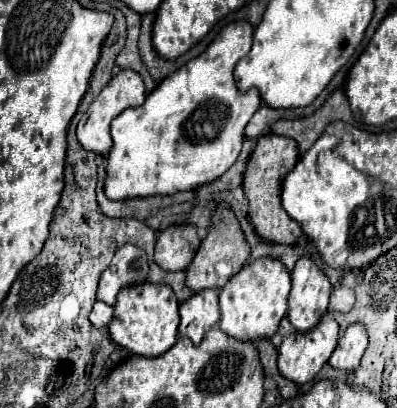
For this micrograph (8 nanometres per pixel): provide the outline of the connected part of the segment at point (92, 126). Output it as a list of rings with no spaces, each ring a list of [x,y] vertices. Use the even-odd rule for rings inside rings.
[[[119,71],[109,83],[107,87],[97,95],[97,99],[91,103],[91,107],[87,109],[87,113],[83,115],[83,119],[77,125],[77,139],[79,143],[87,149],[93,151],[97,155],[107,155],[107,151],[111,149],[111,135],[109,135],[109,125],[111,121],[125,109],[129,107],[139,107],[145,101],[145,85],[141,81],[141,77],[135,71]]]

